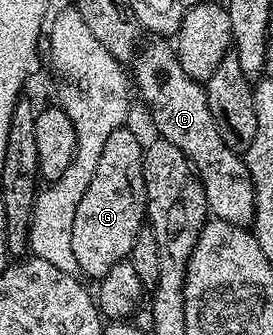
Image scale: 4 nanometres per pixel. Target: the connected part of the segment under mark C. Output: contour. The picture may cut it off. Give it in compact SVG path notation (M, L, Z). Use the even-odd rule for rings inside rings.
M149 39L138 48L132 62L131 77L135 89L141 92L145 105L149 108L149 117L157 128L156 136L167 143L175 143L183 155L193 165L197 177L203 183L209 212L218 221L235 223L246 227L252 226L257 210L255 187L245 166L242 154L231 151L215 127L215 119L209 110L204 84L191 79L179 67L177 50L168 40Z

